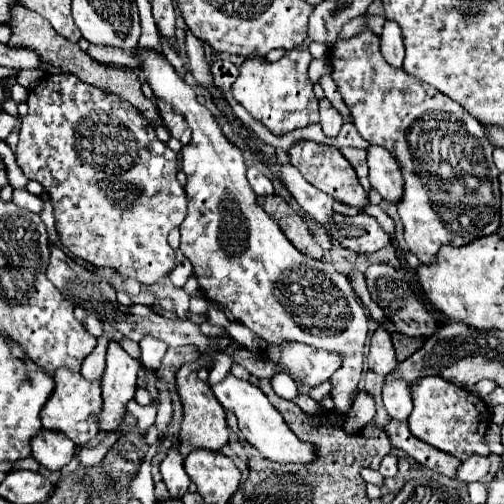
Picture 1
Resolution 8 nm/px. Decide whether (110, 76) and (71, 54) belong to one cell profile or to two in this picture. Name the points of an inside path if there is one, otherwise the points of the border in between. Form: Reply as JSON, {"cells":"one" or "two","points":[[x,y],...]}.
{"cells":"one","points":[[90,70]]}

